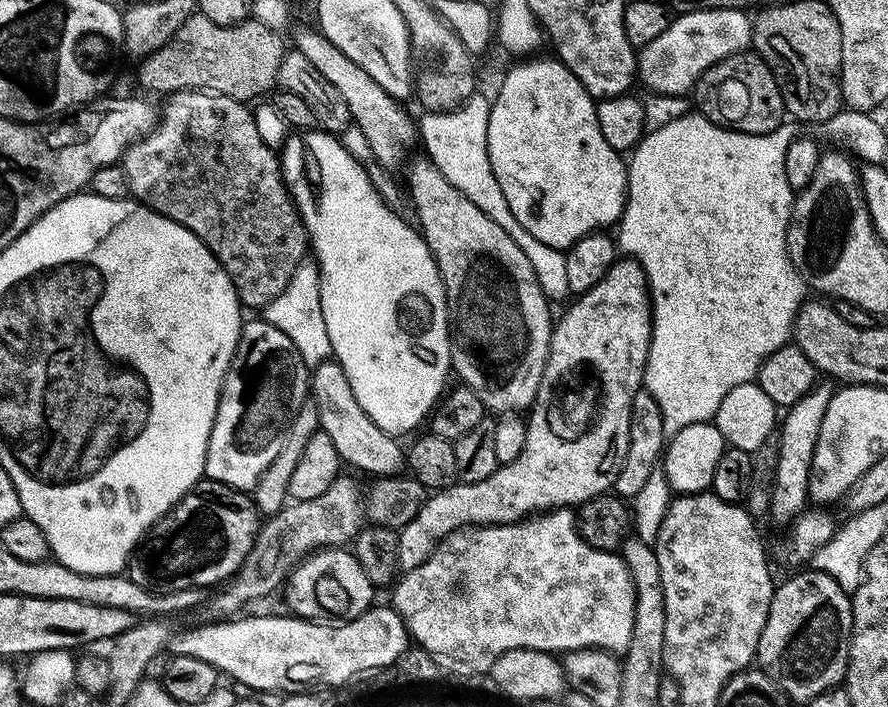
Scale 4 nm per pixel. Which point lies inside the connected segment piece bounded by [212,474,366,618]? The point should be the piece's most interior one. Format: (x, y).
(333, 519)

